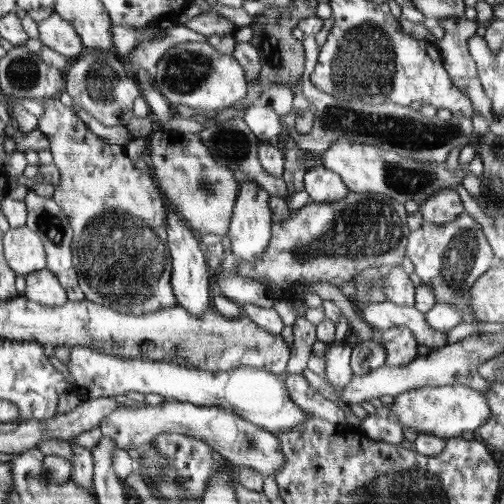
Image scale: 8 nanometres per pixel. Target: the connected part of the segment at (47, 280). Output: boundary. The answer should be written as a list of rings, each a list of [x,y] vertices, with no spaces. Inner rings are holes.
[[[44,269],[25,276],[24,296],[38,304],[56,306],[67,301],[67,292],[58,277],[50,270]]]

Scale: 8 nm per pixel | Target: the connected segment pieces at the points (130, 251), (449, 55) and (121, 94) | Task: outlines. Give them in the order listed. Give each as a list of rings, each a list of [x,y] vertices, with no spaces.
[[[52,96],[52,98],[45,98],[43,100],[44,114],[39,120],[38,129],[47,135],[50,140],[50,152],[54,157],[54,164],[60,170],[60,184],[56,186],[53,194],[53,200],[58,206],[61,206],[63,211],[68,215],[70,226],[72,227],[72,240],[71,240],[71,252],[72,263],[74,269],[78,272],[79,287],[83,290],[86,300],[91,300],[96,304],[101,304],[111,308],[112,310],[121,313],[148,313],[155,312],[158,308],[171,307],[176,305],[178,297],[174,293],[174,288],[171,286],[171,270],[172,270],[172,256],[171,248],[168,247],[167,242],[167,212],[164,210],[164,202],[162,202],[162,196],[160,196],[160,190],[158,186],[154,184],[152,178],[142,178],[142,172],[136,170],[136,166],[132,164],[132,160],[126,156],[124,148],[122,146],[114,146],[114,144],[108,144],[104,138],[96,138],[94,132],[90,132],[86,128],[86,124],[76,116],[76,112],[71,106],[64,106],[58,98]]]
[[[451,16],[450,18],[440,18],[439,25],[445,30],[444,37],[437,43],[437,49],[444,60],[444,68],[446,68],[451,76],[451,81],[471,98],[472,116],[481,116],[486,120],[487,124],[490,124],[496,119],[496,116],[492,112],[491,100],[484,94],[484,89],[477,75],[476,63],[467,47],[468,38],[478,34],[478,23],[465,17]]]
[[[86,49],[70,64],[65,76],[65,95],[106,127],[127,126],[134,117],[134,99],[140,95],[137,80],[130,77],[120,56]]]

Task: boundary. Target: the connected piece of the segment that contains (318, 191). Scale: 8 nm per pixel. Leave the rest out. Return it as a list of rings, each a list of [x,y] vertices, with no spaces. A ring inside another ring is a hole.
[[[324,166],[310,168],[305,172],[303,184],[312,203],[338,202],[350,192],[342,178]]]

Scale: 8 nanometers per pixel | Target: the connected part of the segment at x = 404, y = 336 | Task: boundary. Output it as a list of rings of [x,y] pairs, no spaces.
[[[392,327],[382,330],[382,342],[386,349],[385,363],[400,366],[412,362],[418,356],[416,337],[408,327]]]

